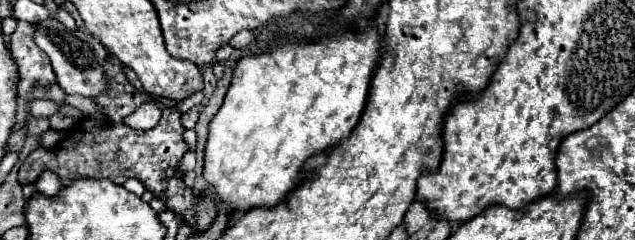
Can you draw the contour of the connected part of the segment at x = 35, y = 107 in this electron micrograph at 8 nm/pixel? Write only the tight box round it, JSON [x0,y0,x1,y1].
[30,100,60,118]

